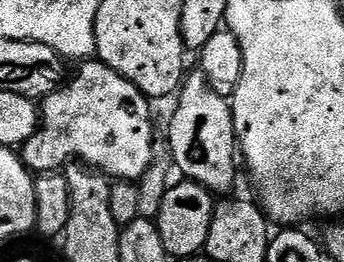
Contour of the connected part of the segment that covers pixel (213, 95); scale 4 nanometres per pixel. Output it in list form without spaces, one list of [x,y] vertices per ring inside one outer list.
[[[200,68],[189,73],[182,83],[178,99],[180,103],[172,114],[172,123],[168,126],[168,144],[172,148],[172,158],[176,166],[181,170],[183,177],[189,182],[197,182],[199,186],[205,186],[213,195],[228,196],[233,193],[232,185],[236,182],[236,158],[238,162],[238,143],[236,129],[232,119],[232,108],[229,99],[218,96],[214,88],[208,83],[208,77]]]

